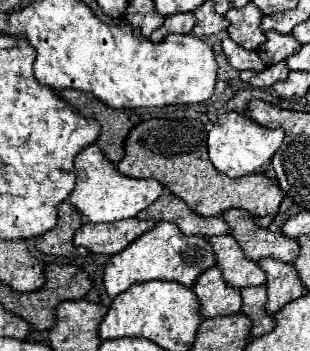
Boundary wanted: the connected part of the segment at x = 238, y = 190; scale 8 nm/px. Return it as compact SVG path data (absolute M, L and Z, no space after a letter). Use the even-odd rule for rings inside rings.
M146 120L134 126L124 140L124 158L116 164L128 178L154 178L170 194L184 200L198 216L218 216L228 208L242 208L256 218L260 226L270 226L282 202L282 190L276 180L264 174L226 178L220 174L206 152L206 130L200 120Z

